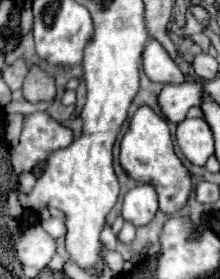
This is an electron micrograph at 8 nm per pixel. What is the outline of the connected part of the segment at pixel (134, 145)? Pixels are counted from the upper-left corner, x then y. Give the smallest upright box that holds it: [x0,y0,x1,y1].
[120,106,194,214]

